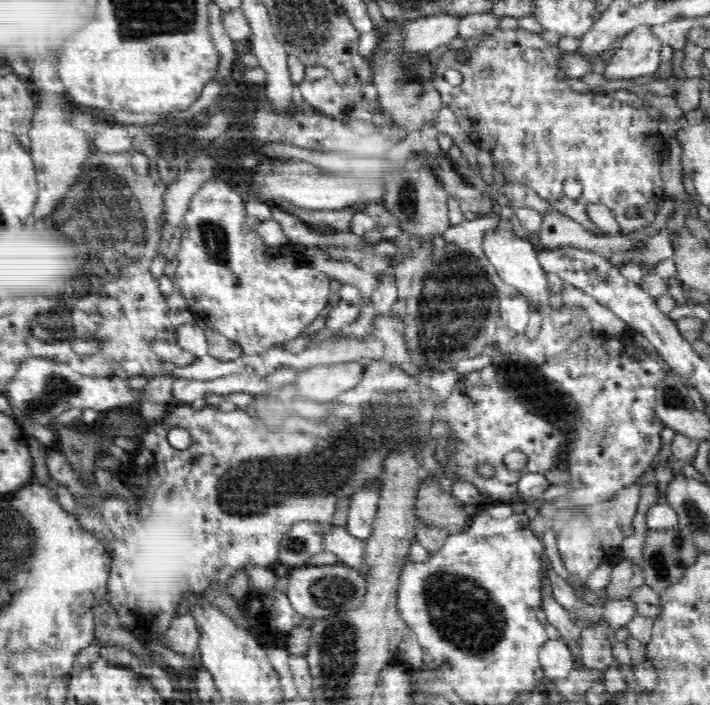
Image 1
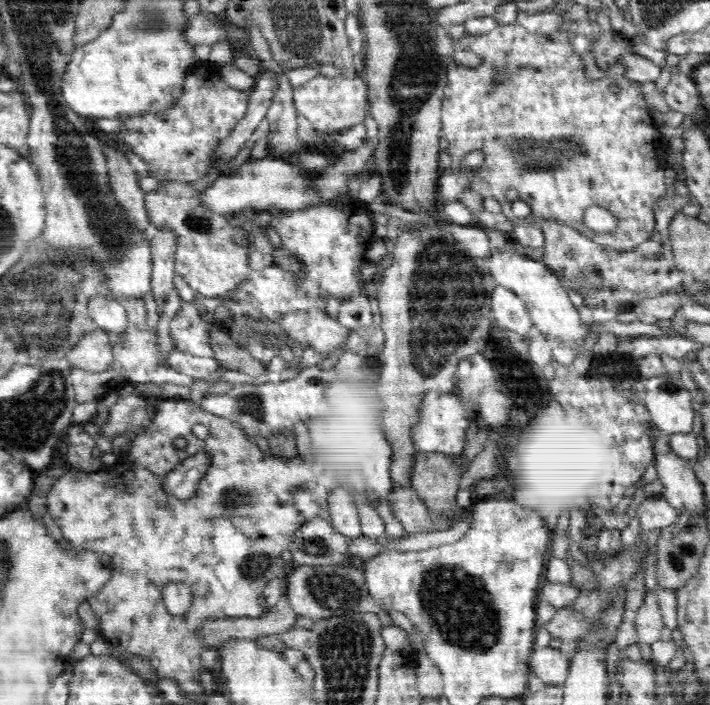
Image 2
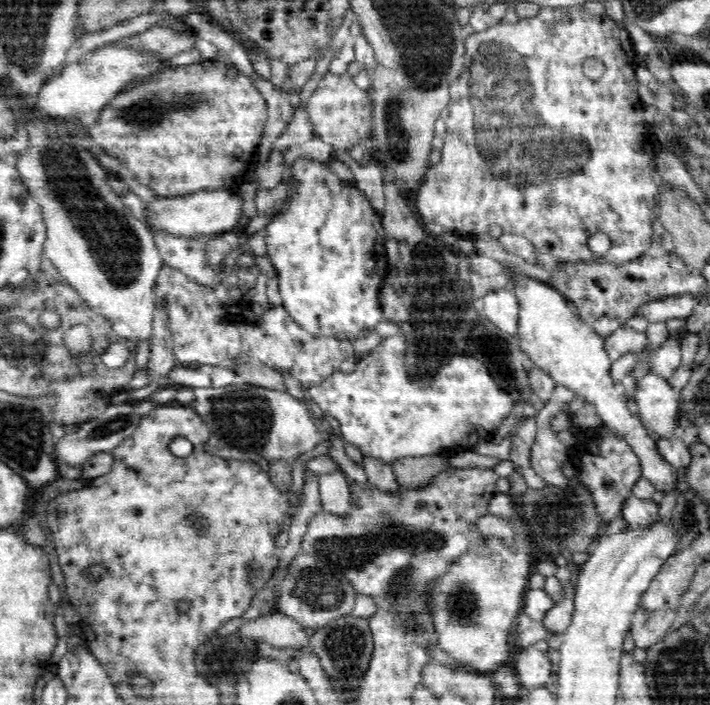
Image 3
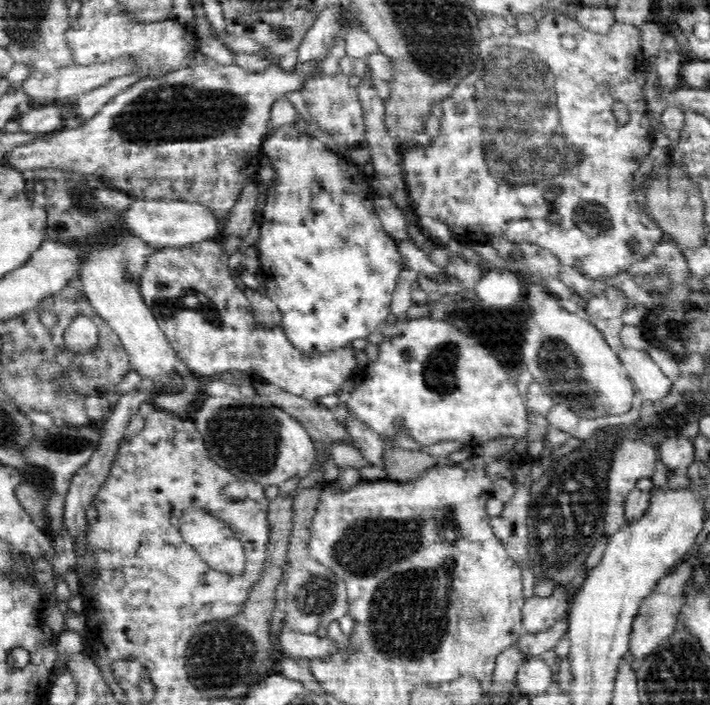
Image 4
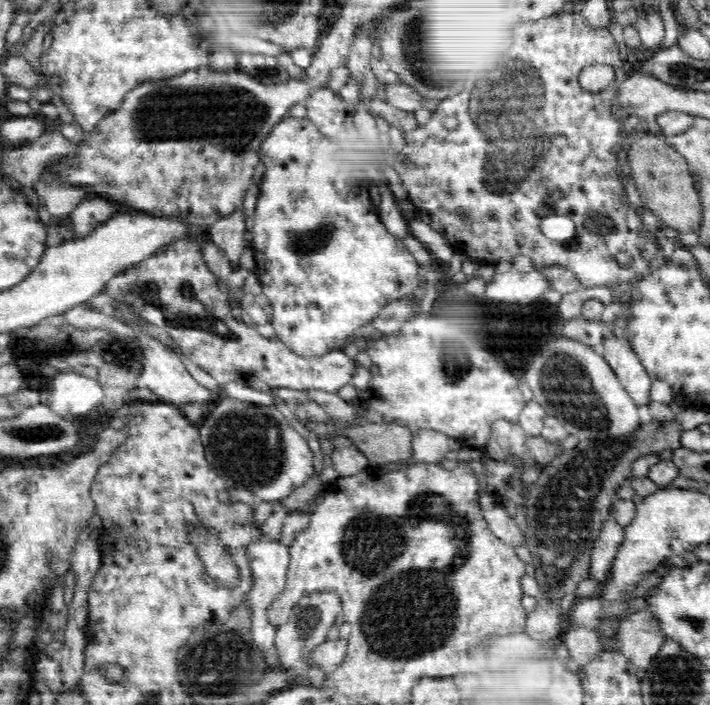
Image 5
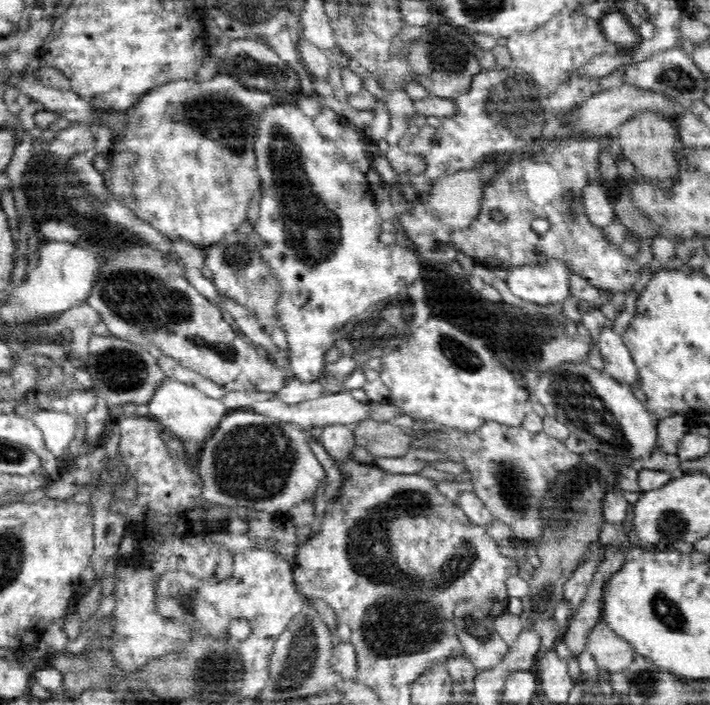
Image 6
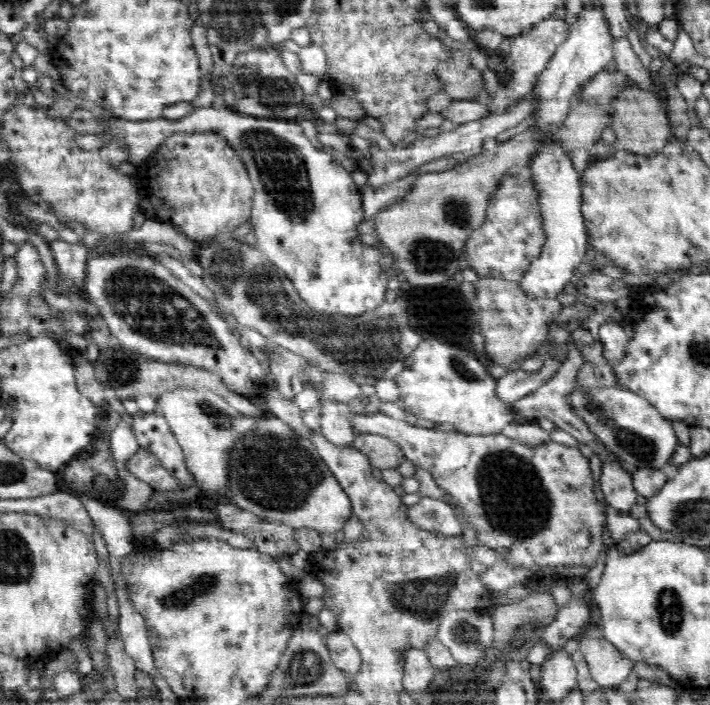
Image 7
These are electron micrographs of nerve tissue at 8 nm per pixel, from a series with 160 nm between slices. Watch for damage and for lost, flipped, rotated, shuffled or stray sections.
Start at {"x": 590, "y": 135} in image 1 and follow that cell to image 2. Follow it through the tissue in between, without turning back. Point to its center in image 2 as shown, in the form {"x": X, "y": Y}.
{"x": 565, "y": 143}

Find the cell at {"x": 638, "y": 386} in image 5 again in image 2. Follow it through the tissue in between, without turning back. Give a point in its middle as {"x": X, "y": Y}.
{"x": 671, "y": 408}

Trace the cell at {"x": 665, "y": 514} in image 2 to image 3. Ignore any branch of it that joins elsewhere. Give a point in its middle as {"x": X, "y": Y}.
{"x": 639, "y": 515}

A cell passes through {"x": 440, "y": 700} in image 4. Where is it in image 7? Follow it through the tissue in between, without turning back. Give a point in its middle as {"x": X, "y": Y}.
{"x": 417, "y": 674}

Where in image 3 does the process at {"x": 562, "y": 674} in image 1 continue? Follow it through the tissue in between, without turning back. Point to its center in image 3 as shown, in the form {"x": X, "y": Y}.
{"x": 533, "y": 670}

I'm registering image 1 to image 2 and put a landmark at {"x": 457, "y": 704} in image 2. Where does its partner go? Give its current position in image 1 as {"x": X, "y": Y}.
{"x": 460, "y": 702}

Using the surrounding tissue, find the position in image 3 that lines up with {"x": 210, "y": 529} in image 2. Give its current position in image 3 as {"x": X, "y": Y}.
{"x": 207, "y": 527}

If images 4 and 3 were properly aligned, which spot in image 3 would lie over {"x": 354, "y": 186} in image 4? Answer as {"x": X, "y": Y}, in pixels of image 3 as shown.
{"x": 355, "y": 193}

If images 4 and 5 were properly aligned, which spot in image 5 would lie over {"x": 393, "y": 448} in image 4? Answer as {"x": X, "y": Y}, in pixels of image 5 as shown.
{"x": 395, "y": 441}

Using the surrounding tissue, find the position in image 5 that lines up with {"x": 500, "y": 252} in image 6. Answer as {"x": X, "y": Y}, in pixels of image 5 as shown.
{"x": 497, "y": 255}

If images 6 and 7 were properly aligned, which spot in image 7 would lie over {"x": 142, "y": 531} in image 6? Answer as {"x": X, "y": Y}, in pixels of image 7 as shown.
{"x": 145, "y": 524}

